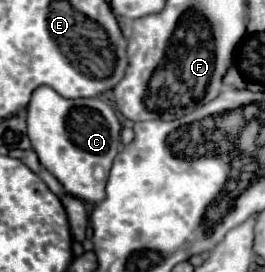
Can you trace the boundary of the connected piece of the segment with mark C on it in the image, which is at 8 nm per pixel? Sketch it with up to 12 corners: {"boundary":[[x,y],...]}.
{"boundary":[[39,86],[27,134],[67,194],[99,204],[121,144],[101,98]]}

